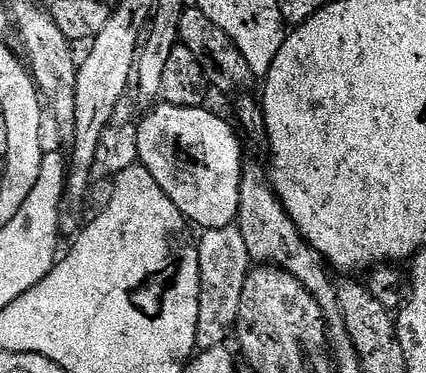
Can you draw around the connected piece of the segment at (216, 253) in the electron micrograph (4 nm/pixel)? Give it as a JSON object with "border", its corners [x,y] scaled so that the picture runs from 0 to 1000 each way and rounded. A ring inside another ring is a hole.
{"border":[[[556,601],[481,619],[465,657],[472,794],[460,925],[472,941],[484,941],[528,925],[561,866],[575,756],[592,713],[592,678],[580,665],[573,627]]]}

